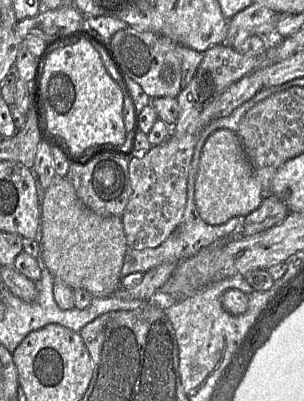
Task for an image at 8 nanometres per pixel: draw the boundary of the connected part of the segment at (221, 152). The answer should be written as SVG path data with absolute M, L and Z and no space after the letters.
M220 129L205 140L197 164L194 201L201 219L219 225L232 217L245 217L259 207L264 198L261 184L244 152L236 131Z

